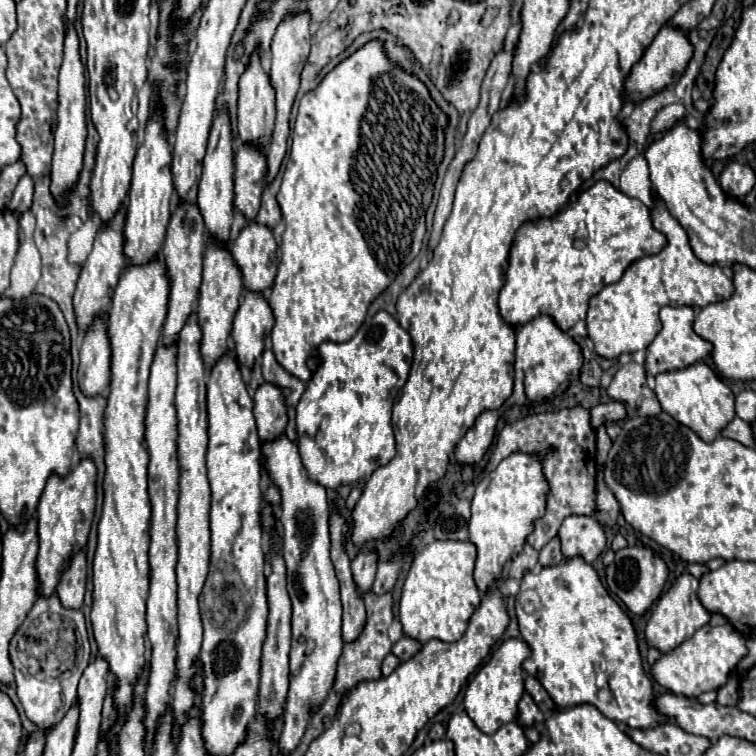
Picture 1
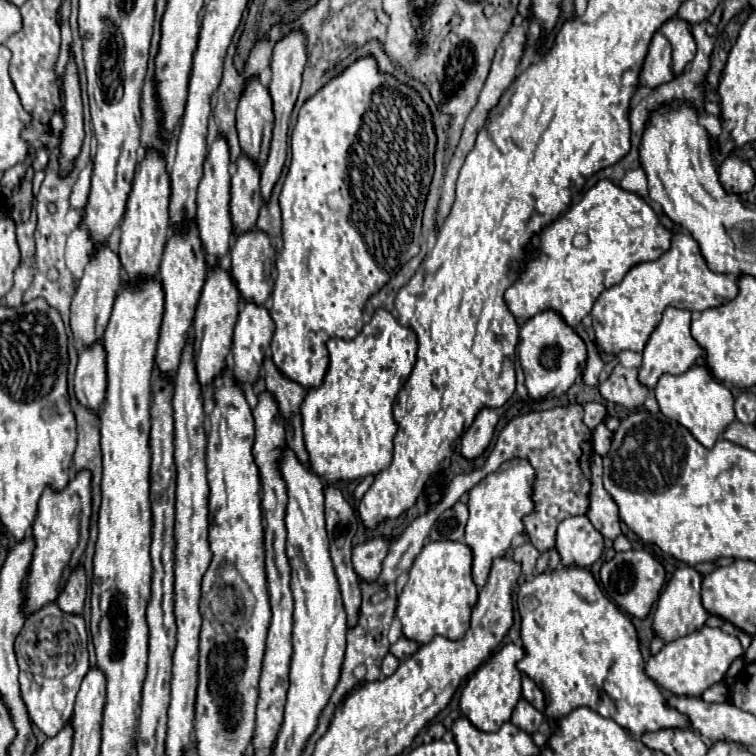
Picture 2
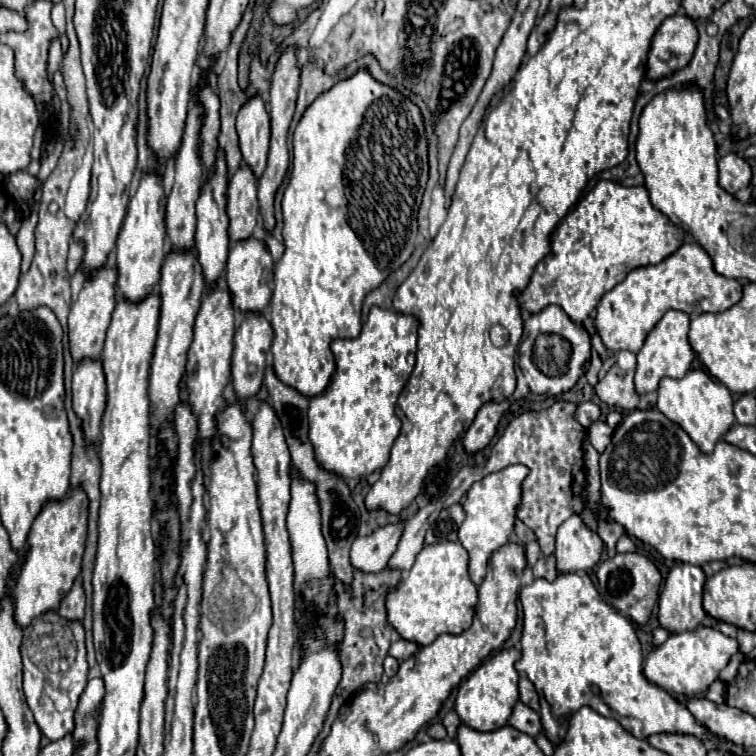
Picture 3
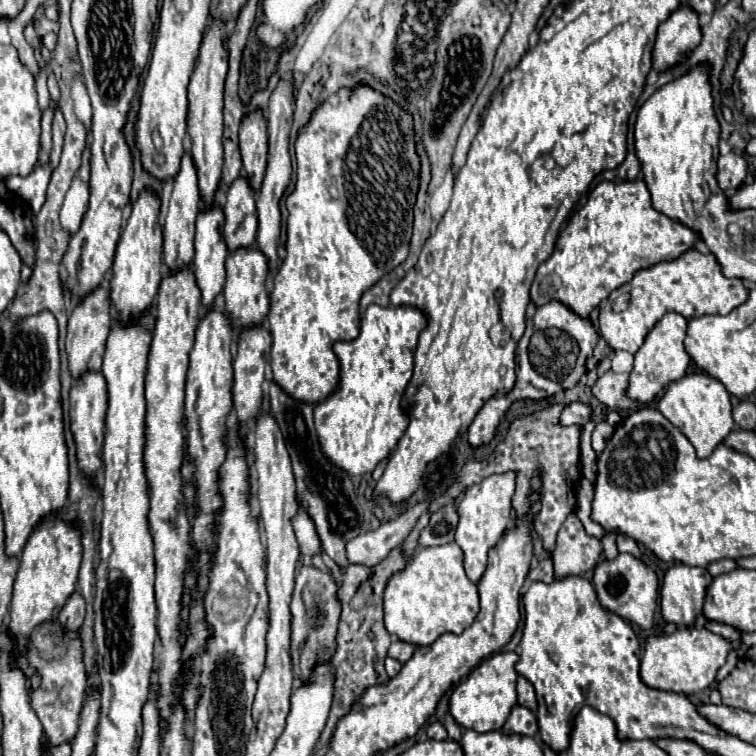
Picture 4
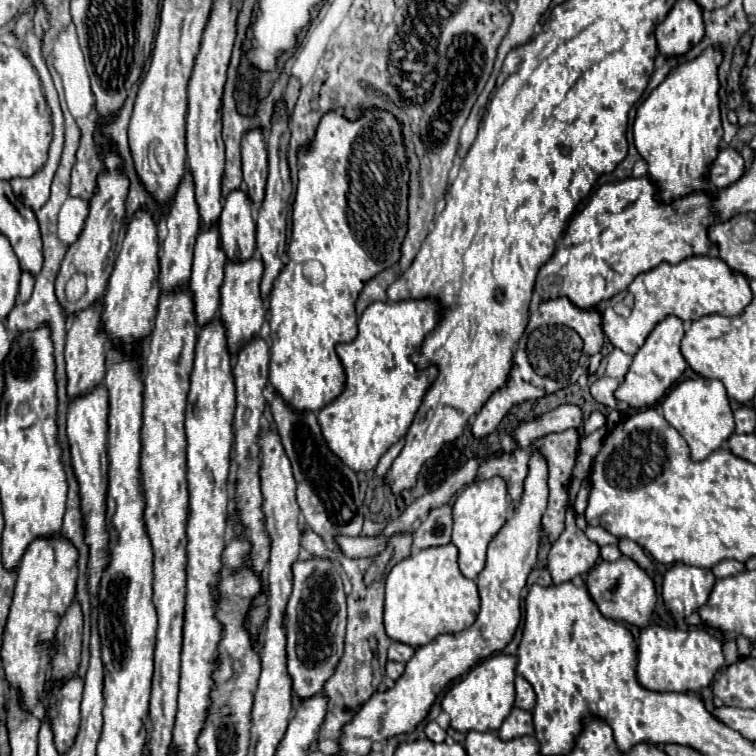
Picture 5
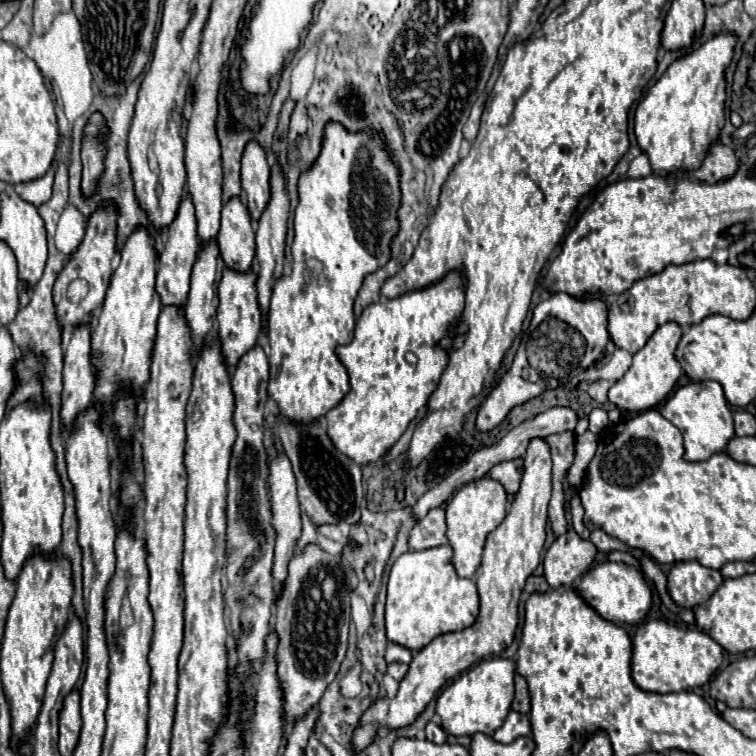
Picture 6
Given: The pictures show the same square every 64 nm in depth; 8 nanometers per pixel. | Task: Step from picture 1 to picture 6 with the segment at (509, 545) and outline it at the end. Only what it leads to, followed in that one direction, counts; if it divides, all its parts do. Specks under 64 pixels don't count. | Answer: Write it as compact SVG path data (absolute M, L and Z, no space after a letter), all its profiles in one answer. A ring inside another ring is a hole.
M480 478L464 484L454 496L446 502L446 524L448 524L448 544L454 550L452 566L458 576L472 578L482 560L482 548L488 532L492 532L506 516L506 490L498 480Z

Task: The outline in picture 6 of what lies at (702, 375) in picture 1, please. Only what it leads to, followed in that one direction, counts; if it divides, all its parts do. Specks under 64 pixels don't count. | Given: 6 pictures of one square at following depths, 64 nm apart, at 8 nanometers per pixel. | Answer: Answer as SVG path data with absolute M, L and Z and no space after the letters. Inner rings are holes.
M698 382L678 388L662 406L662 416L682 432L684 458L690 462L708 460L712 454L724 452L728 440L734 438L732 412L718 382Z

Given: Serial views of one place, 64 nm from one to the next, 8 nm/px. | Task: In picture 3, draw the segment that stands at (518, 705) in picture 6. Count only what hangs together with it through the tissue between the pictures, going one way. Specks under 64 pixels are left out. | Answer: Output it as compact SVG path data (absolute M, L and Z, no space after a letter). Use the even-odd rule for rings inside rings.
M520 674L520 684L518 684L518 688L520 688L520 702L528 704L534 712L538 712L538 710L540 710L540 706L538 706L538 694L536 694L536 690L534 690L534 684L532 684L524 674Z

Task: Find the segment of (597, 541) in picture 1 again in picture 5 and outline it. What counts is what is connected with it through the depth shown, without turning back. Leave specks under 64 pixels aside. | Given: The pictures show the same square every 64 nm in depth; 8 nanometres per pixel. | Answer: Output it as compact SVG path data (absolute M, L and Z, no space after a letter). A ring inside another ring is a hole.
M574 508L566 512L566 530L552 544L548 552L548 572L552 576L552 584L570 582L576 576L588 572L600 556L600 548L586 538L582 530L576 528Z

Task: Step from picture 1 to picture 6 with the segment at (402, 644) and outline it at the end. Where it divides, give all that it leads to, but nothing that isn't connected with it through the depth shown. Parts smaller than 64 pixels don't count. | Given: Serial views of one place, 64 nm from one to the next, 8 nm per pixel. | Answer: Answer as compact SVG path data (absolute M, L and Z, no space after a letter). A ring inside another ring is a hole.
M388 642L388 648L386 648L386 662L410 662L412 660L412 652L404 646L398 646L398 644L392 644Z

